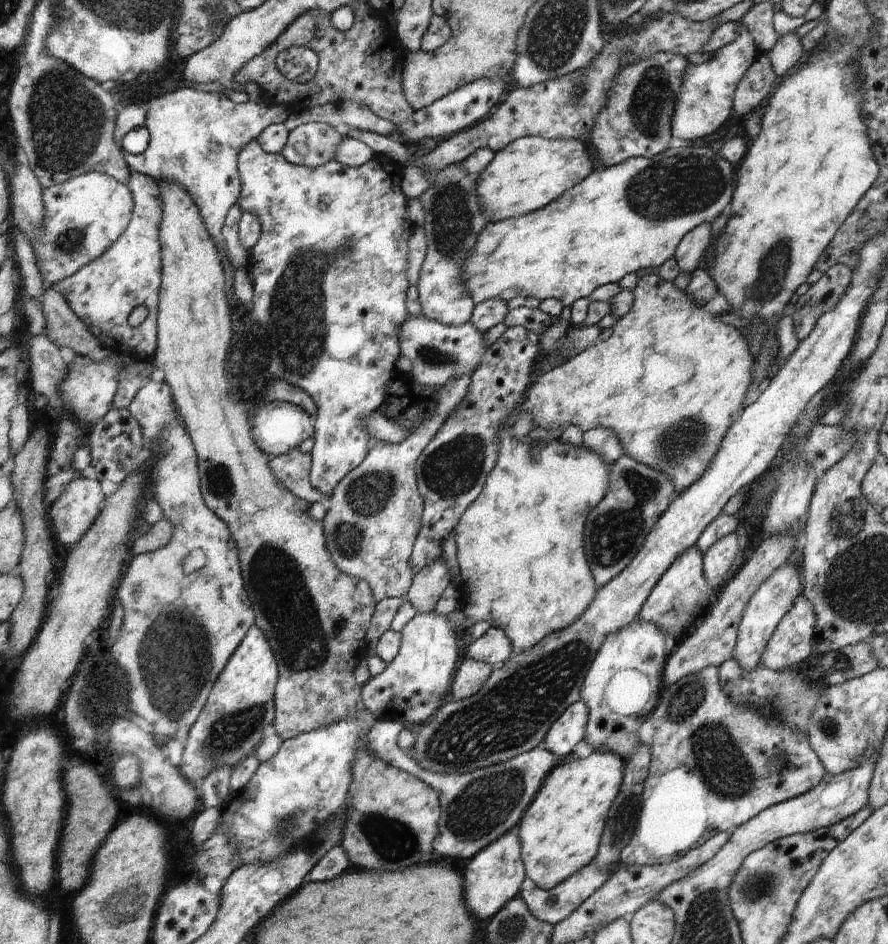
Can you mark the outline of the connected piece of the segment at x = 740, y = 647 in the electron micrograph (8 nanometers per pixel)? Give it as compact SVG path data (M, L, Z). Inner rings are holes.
M789 559L778 570L774 570L774 574L757 588L750 602L747 602L737 634L734 657L746 672L755 671L762 666L761 656L766 645L770 642L784 615L792 610L796 598L802 593L803 586L800 584L796 563L796 561Z

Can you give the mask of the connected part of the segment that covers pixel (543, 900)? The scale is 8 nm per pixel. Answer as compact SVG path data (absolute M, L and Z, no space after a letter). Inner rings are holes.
M592 862L549 891L537 887L530 879L526 878L520 885L521 889L518 896L522 897L522 900L536 918L554 926L569 917L589 896L592 896L607 881L612 871L613 869L601 871Z

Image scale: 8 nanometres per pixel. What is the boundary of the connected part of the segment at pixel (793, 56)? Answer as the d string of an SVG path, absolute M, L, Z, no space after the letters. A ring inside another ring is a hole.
M796 33L778 36L776 44L769 50L767 57L770 59L776 76L786 76L790 68L804 60L801 40Z

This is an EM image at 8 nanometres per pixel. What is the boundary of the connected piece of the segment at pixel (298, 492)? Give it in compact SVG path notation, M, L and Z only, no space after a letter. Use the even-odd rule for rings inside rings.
M300 449L288 450L283 456L272 457L268 466L276 480L292 492L292 495L303 498L311 505L314 502L322 502L326 496L316 490L310 482L309 474L312 467L312 455L304 454Z

